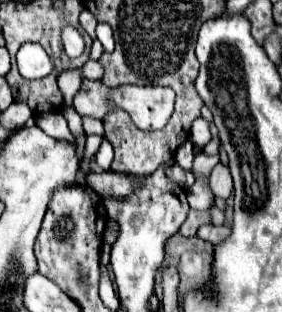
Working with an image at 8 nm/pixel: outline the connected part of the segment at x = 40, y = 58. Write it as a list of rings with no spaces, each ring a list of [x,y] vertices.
[[[24,43],[16,55],[20,74],[27,79],[40,79],[40,75],[48,75],[52,71],[52,61],[46,51],[36,43]]]

